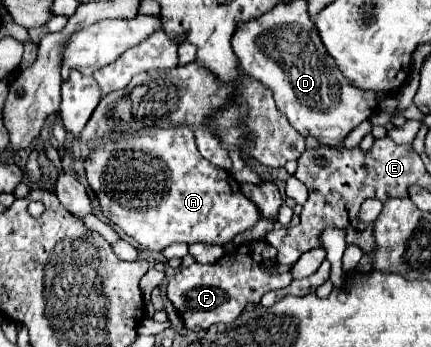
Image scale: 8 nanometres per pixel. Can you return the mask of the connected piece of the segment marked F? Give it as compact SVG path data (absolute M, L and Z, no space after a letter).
M264 241L248 243L244 249L236 251L236 257L222 257L212 265L194 263L178 271L168 281L168 299L184 319L184 325L192 331L208 329L214 323L230 323L244 311L246 301L260 301L266 291L290 285L290 273L270 275L264 271L264 267L272 263L276 263L276 253L270 245L264 245Z

